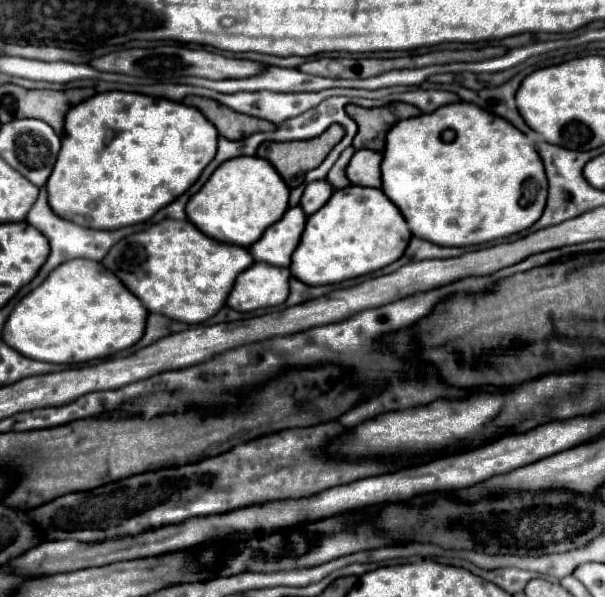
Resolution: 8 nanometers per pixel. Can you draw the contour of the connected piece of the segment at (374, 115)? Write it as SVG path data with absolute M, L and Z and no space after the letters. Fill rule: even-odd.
M395 102L381 108L361 108L361 106L349 104L345 110L359 126L359 132L353 138L353 148L355 150L367 148L375 152L383 150L385 134L395 122L421 114L417 106L411 106L405 102Z

